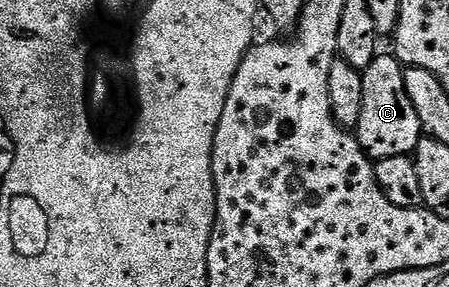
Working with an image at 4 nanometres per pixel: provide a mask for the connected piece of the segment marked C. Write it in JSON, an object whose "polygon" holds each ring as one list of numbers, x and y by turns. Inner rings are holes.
{"polygon":[[378,54,361,74,361,117,355,129,361,149,374,161,408,156,423,139,419,114,407,95,405,68,393,54]]}

